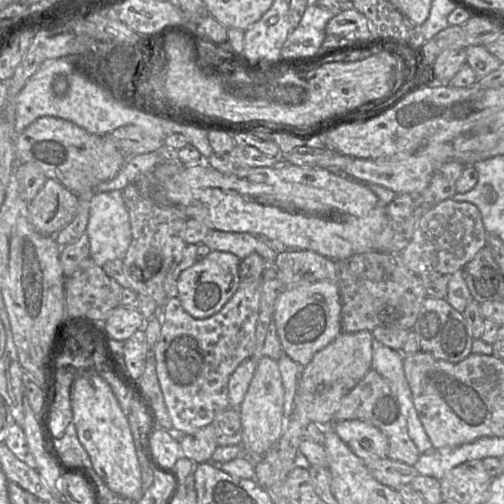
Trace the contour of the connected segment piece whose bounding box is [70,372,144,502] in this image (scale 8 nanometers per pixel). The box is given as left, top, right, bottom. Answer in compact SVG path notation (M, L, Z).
M95 372L80 374L72 383L70 401L72 422L80 443L91 459L92 469L117 494L135 502L139 500L144 491L137 447L127 416L122 411L110 385Z

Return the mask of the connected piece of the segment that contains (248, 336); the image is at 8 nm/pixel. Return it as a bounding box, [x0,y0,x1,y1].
[153,278,261,435]

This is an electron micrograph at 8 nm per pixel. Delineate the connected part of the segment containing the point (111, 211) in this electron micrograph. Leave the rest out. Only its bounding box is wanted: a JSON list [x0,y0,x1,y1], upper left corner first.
[86,191,132,266]

